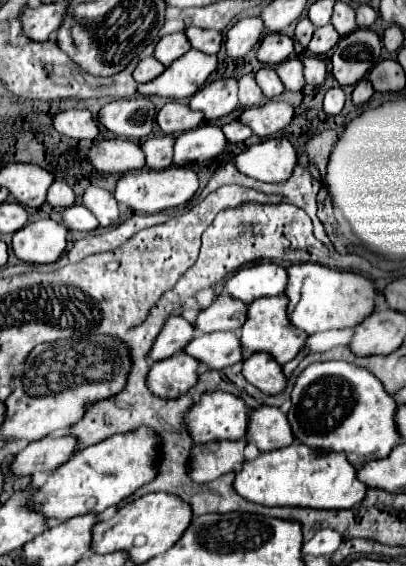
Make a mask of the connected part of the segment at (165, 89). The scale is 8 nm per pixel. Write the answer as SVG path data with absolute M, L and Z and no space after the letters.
M191 49L181 59L173 61L165 73L157 79L137 87L137 95L149 97L169 97L169 99L187 99L207 81L207 77L217 69L217 55L205 55L203 51Z

